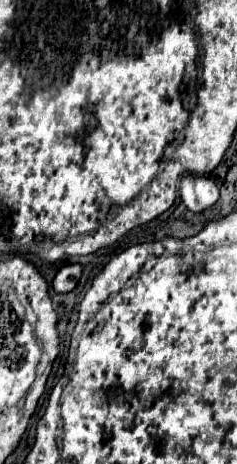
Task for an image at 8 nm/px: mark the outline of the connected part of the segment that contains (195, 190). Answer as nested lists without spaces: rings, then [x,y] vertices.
[[[184,176],[180,182],[180,198],[192,212],[202,212],[216,204],[218,186],[206,176]]]

